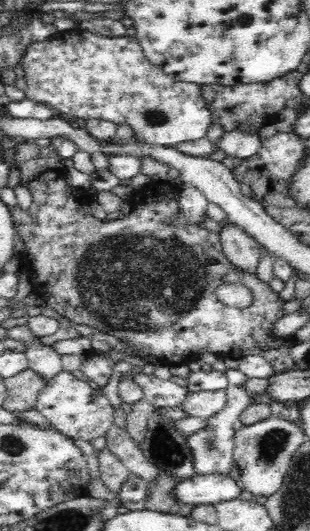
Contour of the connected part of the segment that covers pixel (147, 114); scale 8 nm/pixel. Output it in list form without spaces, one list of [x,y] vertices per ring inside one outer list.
[[[78,28],[62,31],[51,41],[30,45],[27,56],[20,62],[26,73],[27,100],[51,107],[62,118],[104,119],[126,124],[134,131],[137,142],[158,144],[168,148],[179,142],[190,142],[204,138],[208,126],[212,124],[212,114],[207,100],[203,98],[202,85],[179,82],[151,64],[144,55],[139,41],[134,36],[107,38]]]

